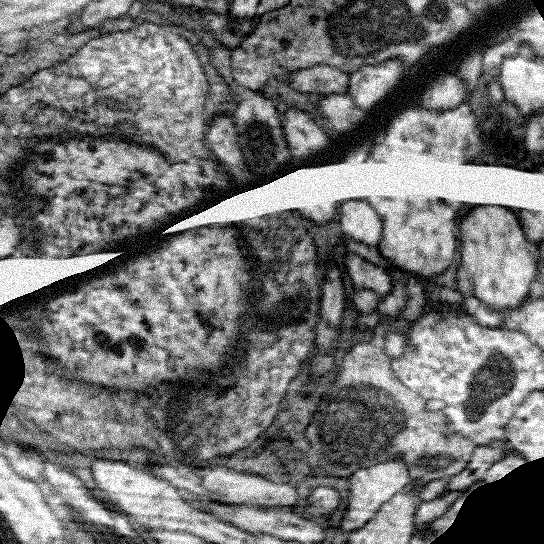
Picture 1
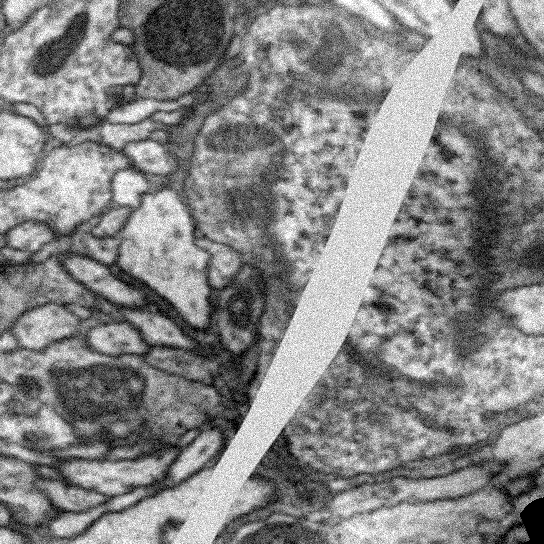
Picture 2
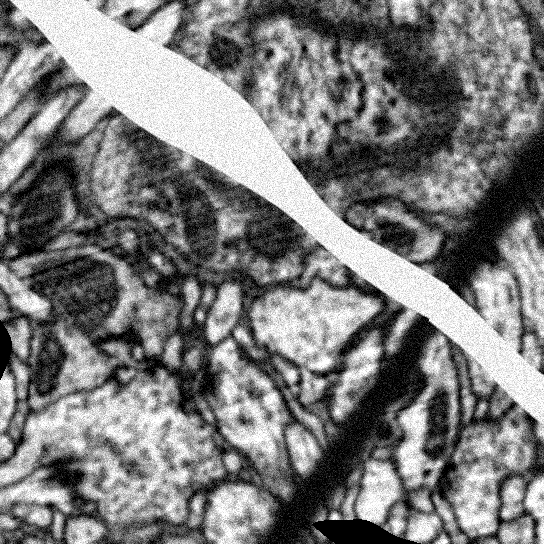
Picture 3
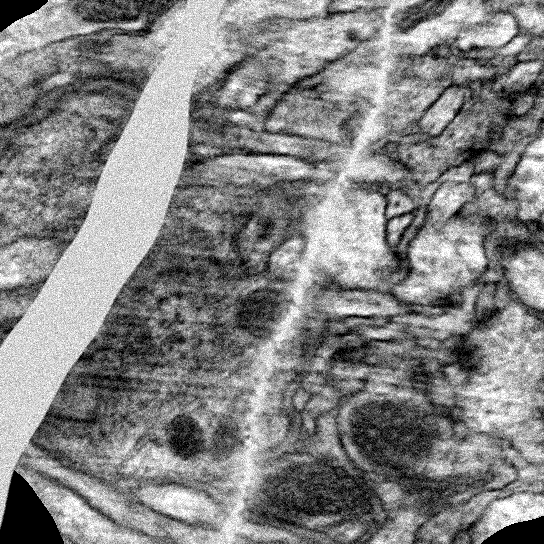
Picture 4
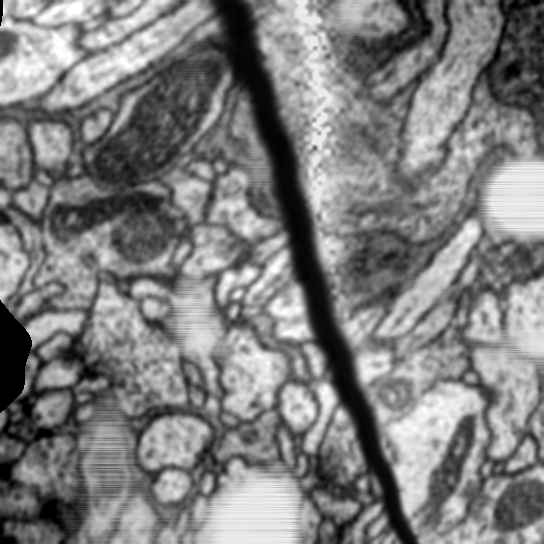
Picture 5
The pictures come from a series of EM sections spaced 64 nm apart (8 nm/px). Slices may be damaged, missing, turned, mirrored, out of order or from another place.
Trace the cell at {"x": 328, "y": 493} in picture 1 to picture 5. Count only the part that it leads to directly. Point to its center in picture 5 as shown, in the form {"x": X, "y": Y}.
{"x": 96, "y": 126}

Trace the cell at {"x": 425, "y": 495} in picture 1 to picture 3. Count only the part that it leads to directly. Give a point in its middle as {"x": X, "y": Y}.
{"x": 19, "y": 335}

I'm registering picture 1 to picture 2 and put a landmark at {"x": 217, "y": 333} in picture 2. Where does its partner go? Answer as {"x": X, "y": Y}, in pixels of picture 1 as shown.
{"x": 278, "y": 122}

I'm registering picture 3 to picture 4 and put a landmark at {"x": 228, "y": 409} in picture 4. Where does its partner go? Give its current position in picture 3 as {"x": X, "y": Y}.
{"x": 182, "y": 167}

